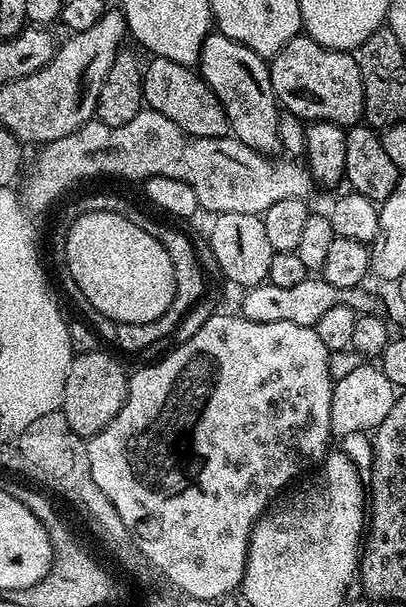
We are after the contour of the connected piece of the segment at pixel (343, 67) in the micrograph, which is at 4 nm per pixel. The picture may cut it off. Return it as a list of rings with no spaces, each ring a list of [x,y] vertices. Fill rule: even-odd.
[[[301,33],[269,63],[280,108],[304,121],[329,121],[348,128],[363,119],[363,82],[359,60],[352,52],[334,51]]]

